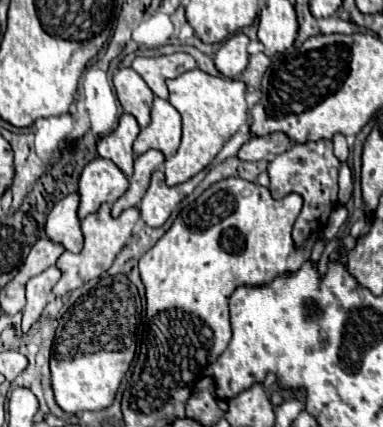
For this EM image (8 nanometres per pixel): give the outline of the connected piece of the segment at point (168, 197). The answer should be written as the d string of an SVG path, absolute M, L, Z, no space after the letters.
M211 166L201 170L191 180L187 180L179 186L173 186L173 188L169 188L165 184L165 174L161 170L155 170L151 176L151 186L139 204L139 212L141 212L141 218L145 220L145 224L149 224L153 228L163 226L165 220L169 218L169 214L173 212L173 208L195 190L195 186L203 180L203 176L209 172L209 168Z

